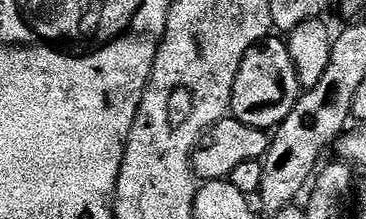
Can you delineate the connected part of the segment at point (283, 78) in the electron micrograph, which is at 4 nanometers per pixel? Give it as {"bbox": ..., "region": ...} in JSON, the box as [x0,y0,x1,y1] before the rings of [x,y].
{"bbox":[229,38,303,132],"region":[[[273,38],[261,39],[247,49],[239,65],[239,73],[235,73],[235,85],[229,102],[232,118],[263,132],[280,126],[303,94],[295,73],[295,61],[291,61],[288,42],[284,38]]]}

